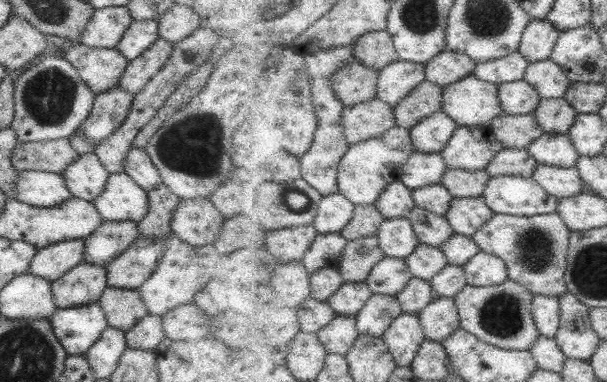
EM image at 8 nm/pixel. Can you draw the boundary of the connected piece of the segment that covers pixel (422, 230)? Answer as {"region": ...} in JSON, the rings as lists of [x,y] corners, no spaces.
{"region":[[[418,206],[413,208],[409,219],[418,238],[424,244],[441,247],[455,233],[445,216]]]}

